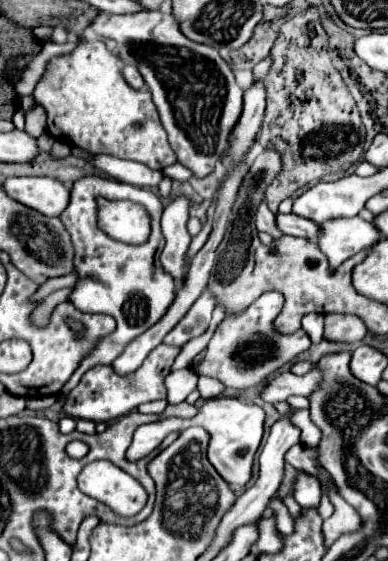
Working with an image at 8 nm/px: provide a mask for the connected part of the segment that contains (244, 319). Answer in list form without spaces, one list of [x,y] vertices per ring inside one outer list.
[[[267,291],[257,301],[253,301],[245,313],[237,317],[227,315],[215,329],[207,345],[207,355],[199,365],[197,373],[215,377],[223,385],[233,389],[247,389],[247,387],[261,385],[269,375],[277,373],[279,367],[283,367],[285,363],[291,363],[295,355],[299,355],[311,345],[311,339],[303,329],[295,331],[293,335],[279,335],[273,331],[271,323],[279,315],[283,301],[285,299],[281,293]]]

